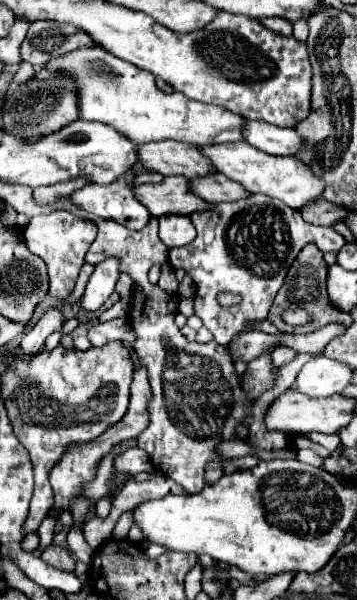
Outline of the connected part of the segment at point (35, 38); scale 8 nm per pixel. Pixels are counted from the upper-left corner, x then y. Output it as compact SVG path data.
M33 21L21 45L21 59L39 69L51 59L89 45L97 43L91 41L89 33L83 29L73 29L73 25L57 25L53 21Z

